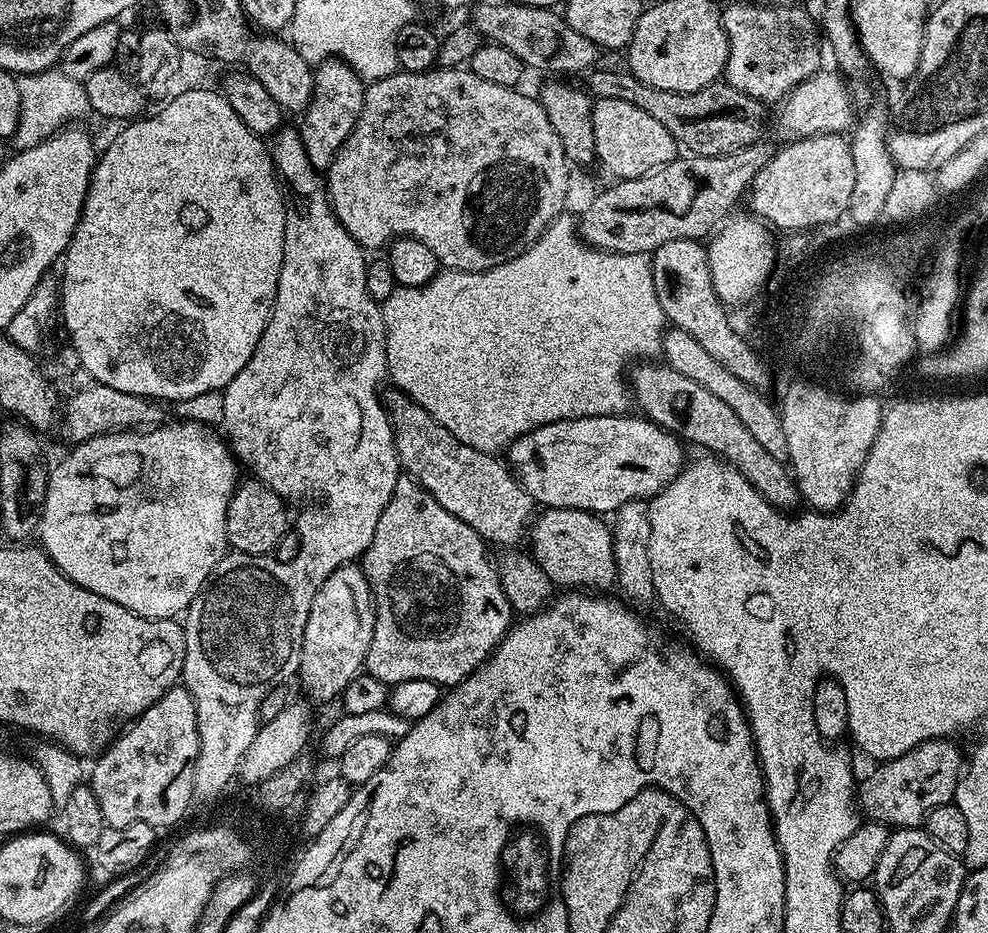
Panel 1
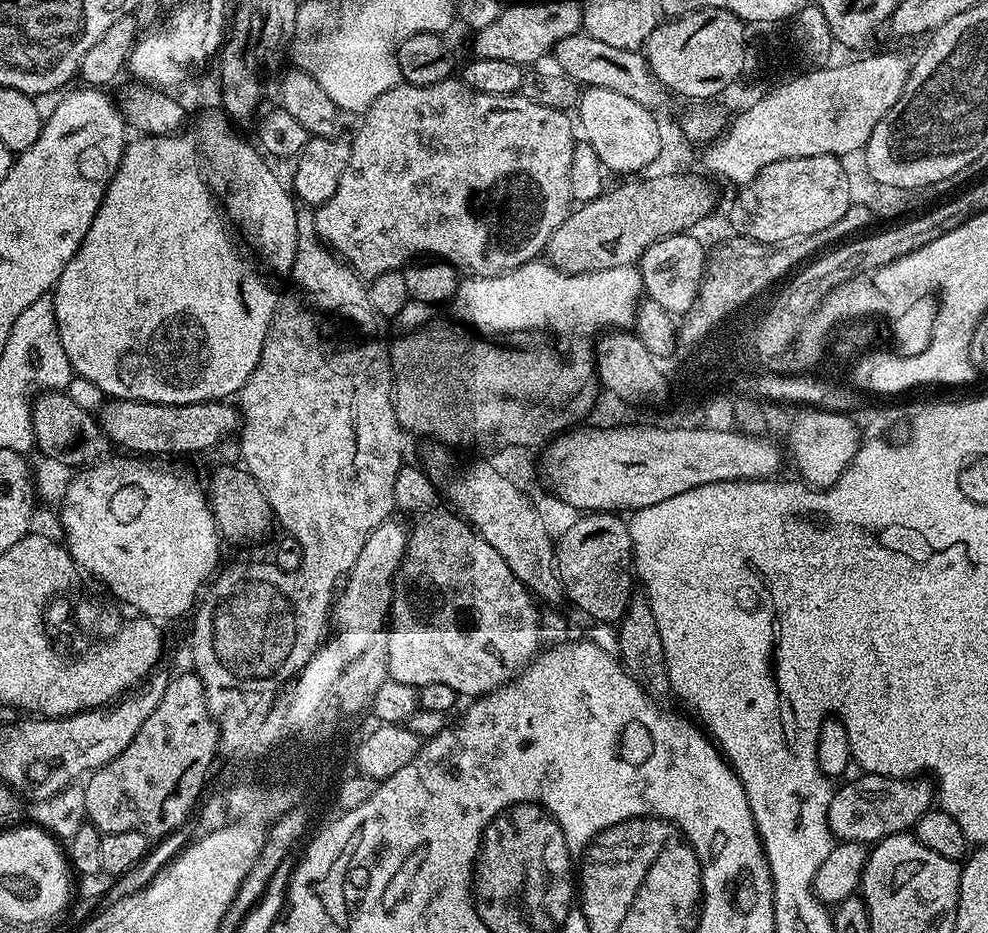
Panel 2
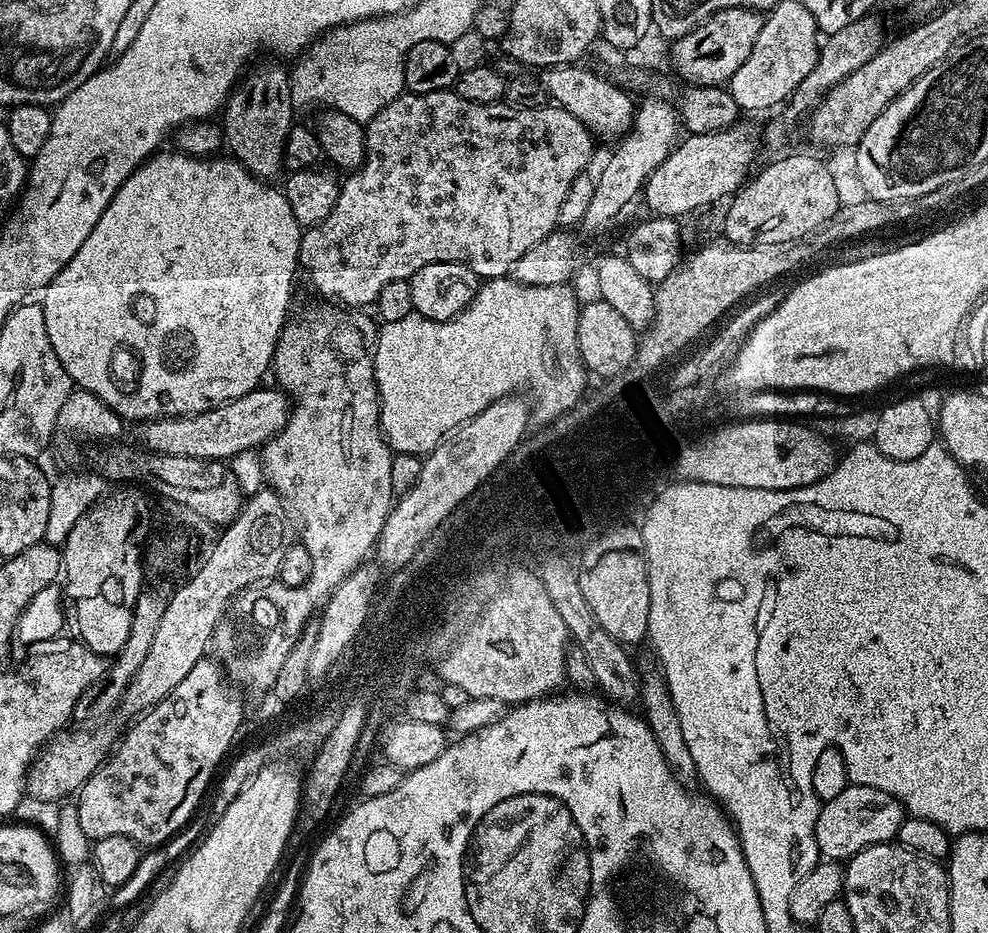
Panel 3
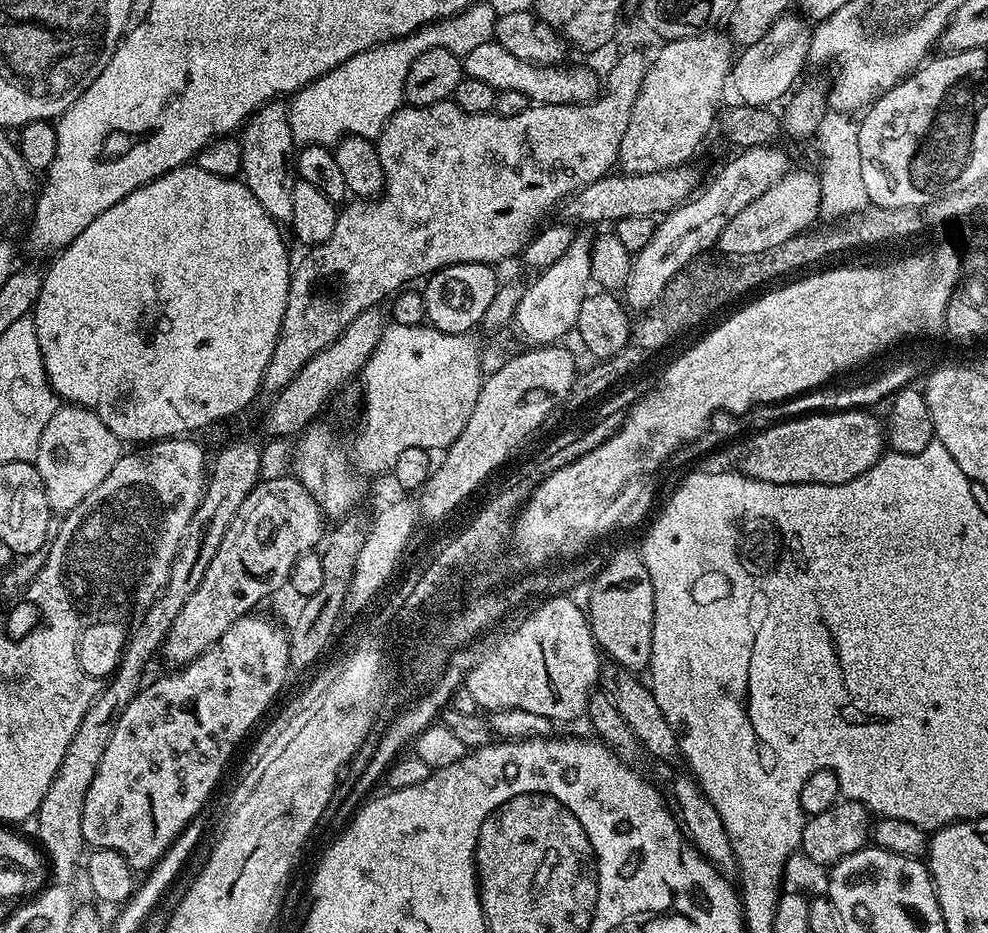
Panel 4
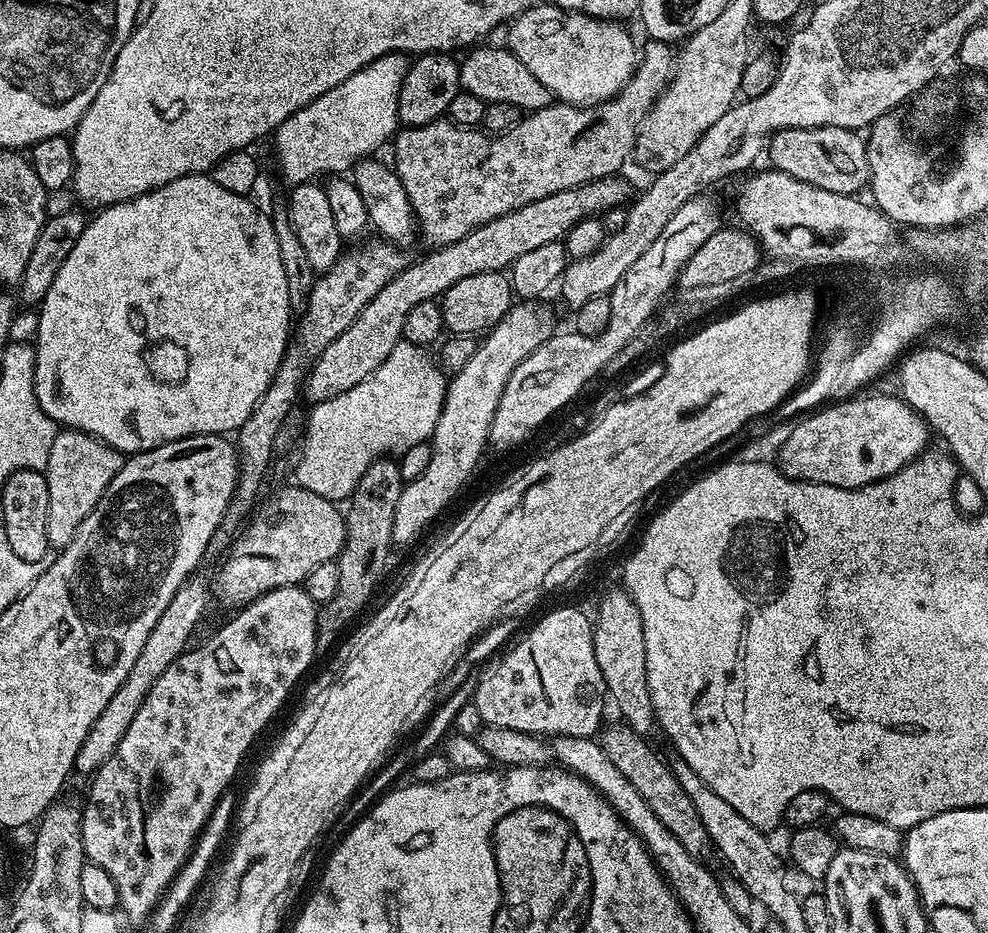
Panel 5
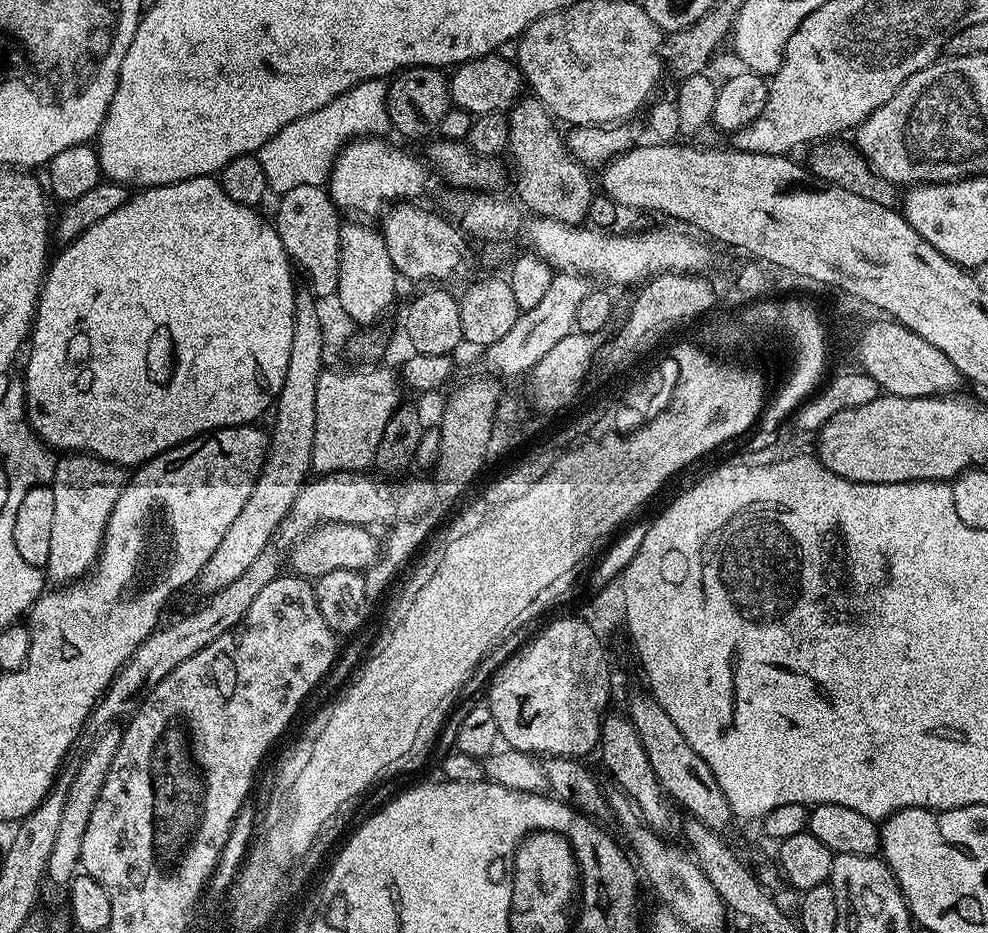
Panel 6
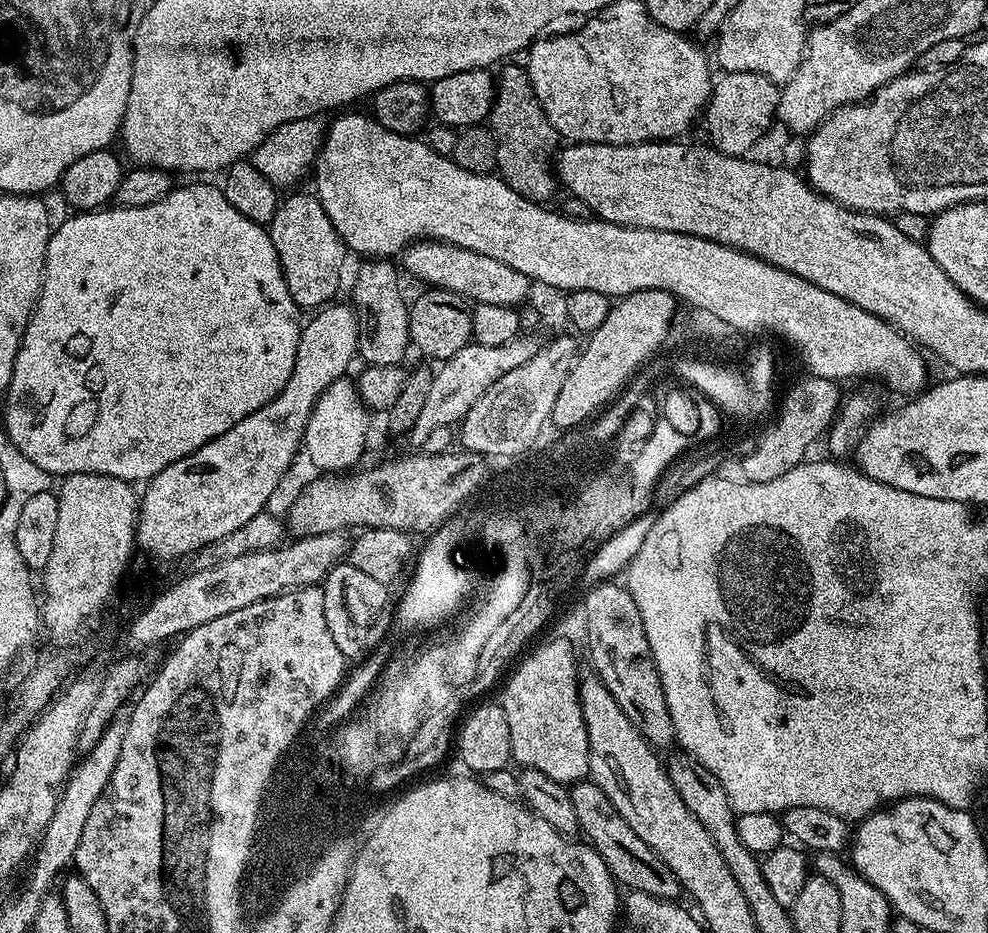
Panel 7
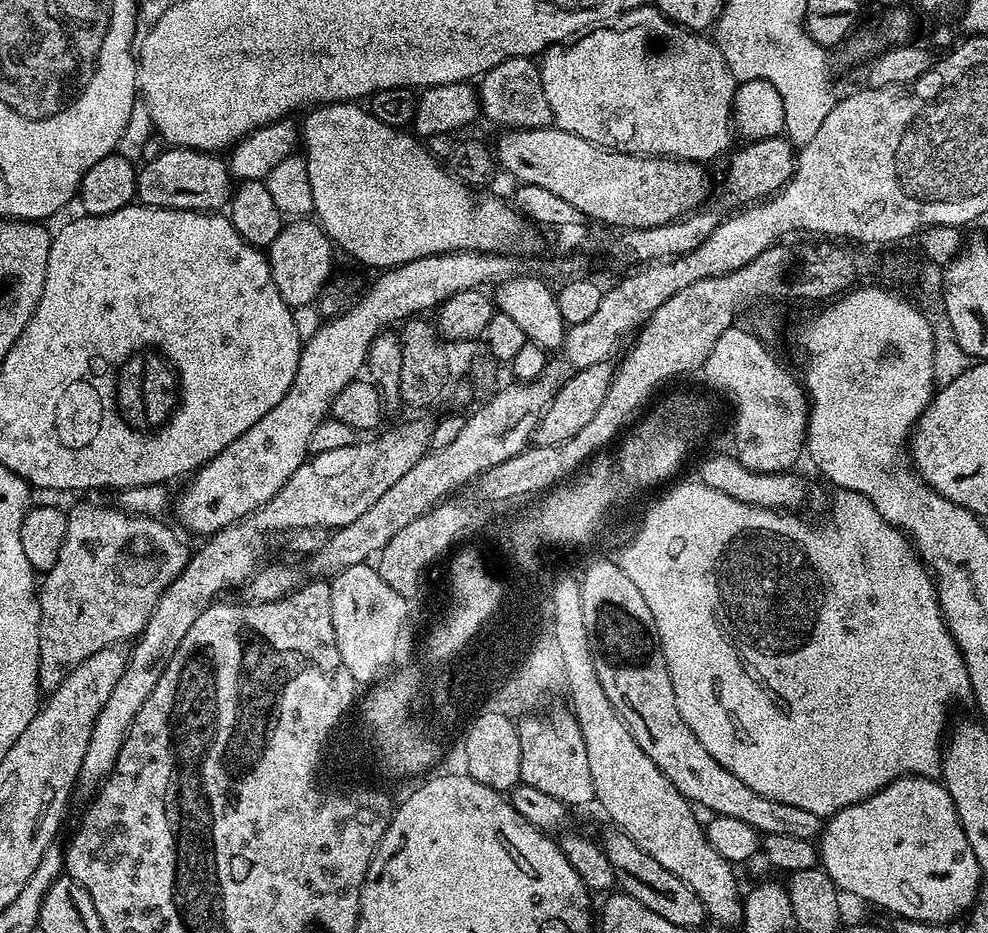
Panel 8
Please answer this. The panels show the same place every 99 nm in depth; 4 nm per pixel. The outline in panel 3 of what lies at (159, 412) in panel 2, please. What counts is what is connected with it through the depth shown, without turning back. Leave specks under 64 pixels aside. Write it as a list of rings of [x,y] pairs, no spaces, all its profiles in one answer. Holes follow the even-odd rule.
[[[261,386],[242,398],[227,400],[222,406],[200,412],[197,416],[161,416],[159,420],[146,420],[139,425],[139,443],[150,452],[159,455],[177,455],[179,457],[231,461],[231,456],[239,452],[248,452],[251,448],[259,449],[268,443],[272,437],[278,435],[286,426],[290,411],[290,400],[279,387]]]

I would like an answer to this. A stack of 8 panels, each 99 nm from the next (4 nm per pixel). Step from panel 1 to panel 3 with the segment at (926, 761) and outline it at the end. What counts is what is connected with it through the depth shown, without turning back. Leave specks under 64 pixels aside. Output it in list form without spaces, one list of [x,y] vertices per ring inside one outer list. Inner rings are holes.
[[[849,783],[838,798],[830,798],[823,801],[816,823],[816,845],[821,857],[828,862],[844,862],[861,852],[863,848],[869,848],[875,844],[886,844],[896,840],[896,832],[906,819],[906,809],[900,801],[882,790],[874,790],[874,786],[862,786],[861,784]]]

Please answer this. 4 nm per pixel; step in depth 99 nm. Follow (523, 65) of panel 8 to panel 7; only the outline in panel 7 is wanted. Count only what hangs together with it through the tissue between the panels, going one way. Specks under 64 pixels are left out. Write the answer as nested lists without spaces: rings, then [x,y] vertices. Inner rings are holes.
[[[516,62],[505,63],[499,69],[500,76],[498,72],[495,77],[496,97],[492,103],[490,127],[496,136],[496,166],[499,175],[515,192],[528,200],[548,202],[558,189],[552,161],[558,148],[558,134],[550,118],[546,118],[546,110],[542,110],[538,94],[534,94],[527,67],[520,65],[519,68],[512,63]]]

